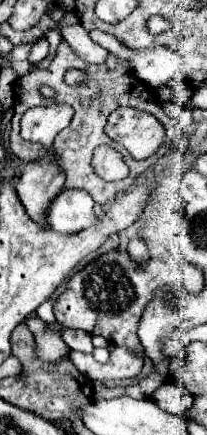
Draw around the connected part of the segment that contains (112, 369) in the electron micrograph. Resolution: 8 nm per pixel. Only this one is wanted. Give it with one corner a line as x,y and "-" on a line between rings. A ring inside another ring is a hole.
108,345
110,349
110,361
108,363
98,363
92,354
72,351
70,361
82,371
83,375
90,377
92,381
118,381
118,379
128,379
128,377
138,377
142,369
142,357
130,353
126,347
118,345

